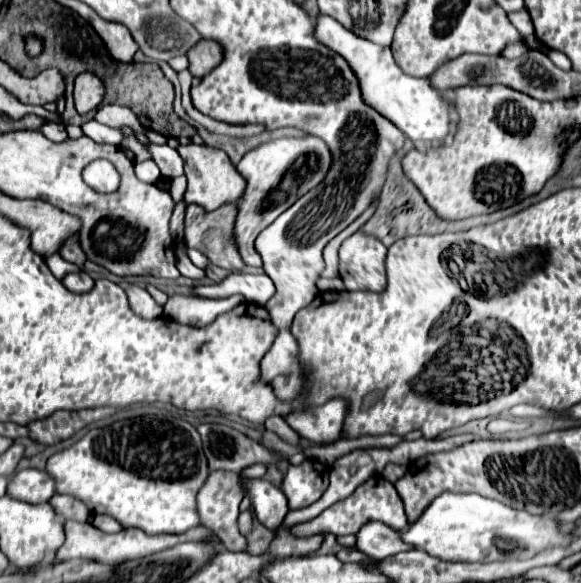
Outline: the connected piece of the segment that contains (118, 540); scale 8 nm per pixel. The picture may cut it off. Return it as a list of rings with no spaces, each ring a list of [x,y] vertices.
[[[68,520],[64,524],[64,532],[66,532],[66,542],[56,552],[56,558],[54,558],[56,564],[66,562],[66,560],[88,560],[88,562],[100,562],[100,564],[106,564],[106,566],[116,566],[116,564],[128,562],[132,558],[144,558],[148,554],[156,554],[160,550],[172,548],[172,546],[182,544],[182,542],[210,542],[210,540],[216,538],[216,534],[212,530],[208,530],[206,526],[192,528],[184,534],[156,534],[156,536],[150,536],[150,534],[144,534],[142,530],[136,530],[136,528],[124,528],[118,534],[106,534],[106,532],[94,528],[88,522],[82,524],[82,522],[74,522],[74,520]]]

